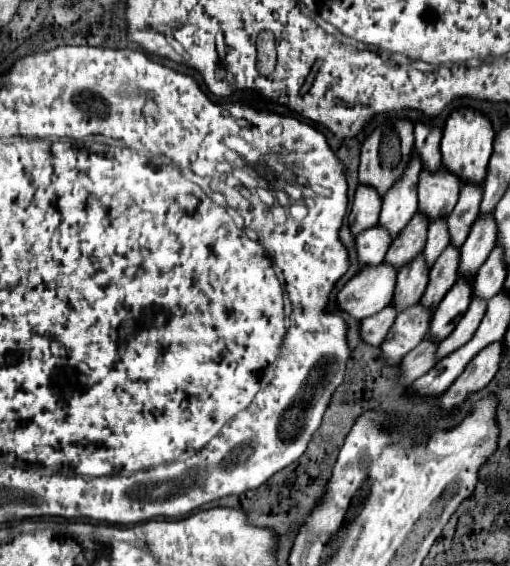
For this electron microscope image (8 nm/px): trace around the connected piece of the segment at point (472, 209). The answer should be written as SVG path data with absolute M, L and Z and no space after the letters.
M466 183L460 189L460 199L458 199L454 211L446 219L448 221L448 233L450 233L450 245L460 247L460 243L466 241L470 227L478 217L480 199L482 199L482 187L472 187Z

